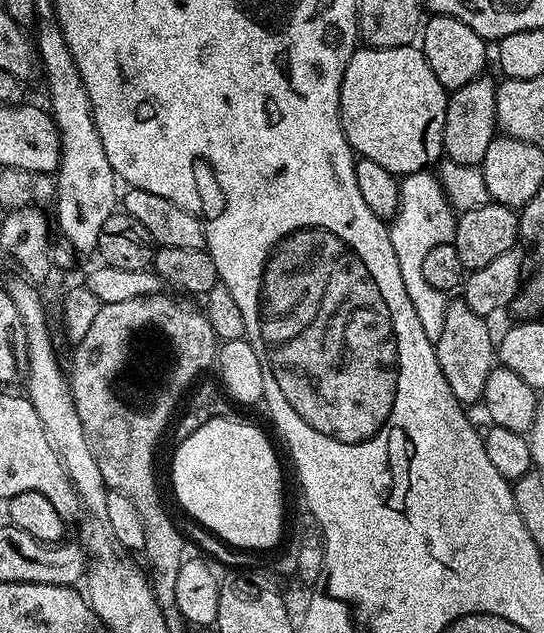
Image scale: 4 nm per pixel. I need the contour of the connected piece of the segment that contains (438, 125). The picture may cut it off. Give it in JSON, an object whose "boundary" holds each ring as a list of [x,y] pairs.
{"boundary":[[[362,46],[354,51],[341,82],[341,128],[354,152],[362,159],[383,165],[398,177],[432,168],[442,158],[445,146],[445,118],[449,95],[439,85],[439,77],[431,73],[420,46],[373,48]]]}

